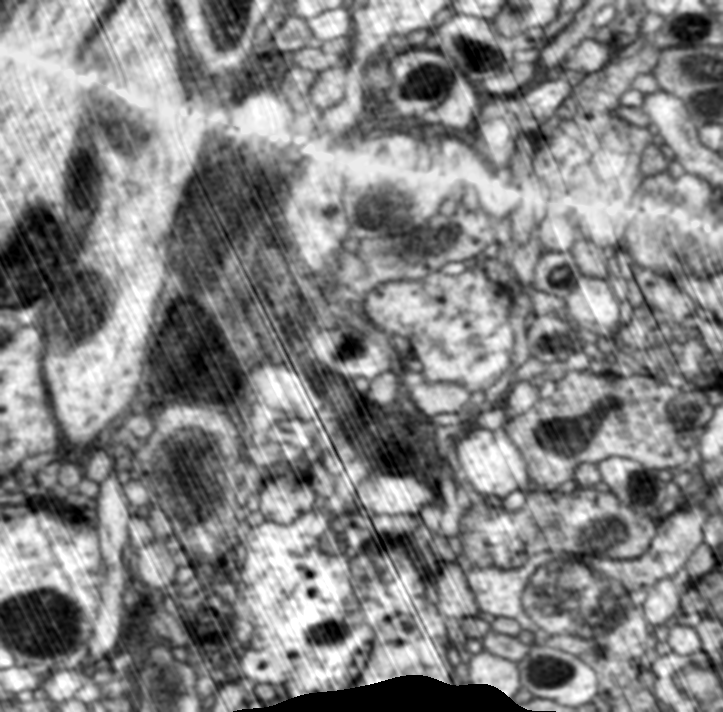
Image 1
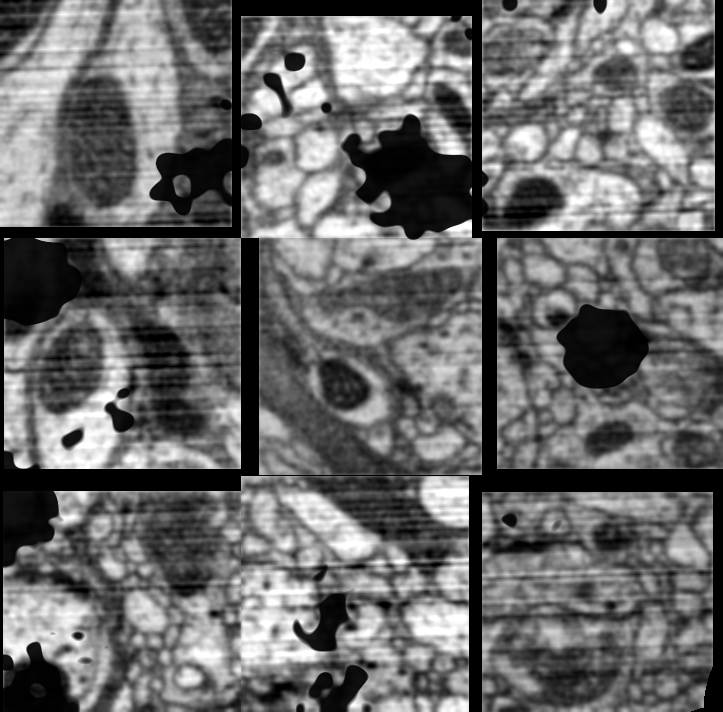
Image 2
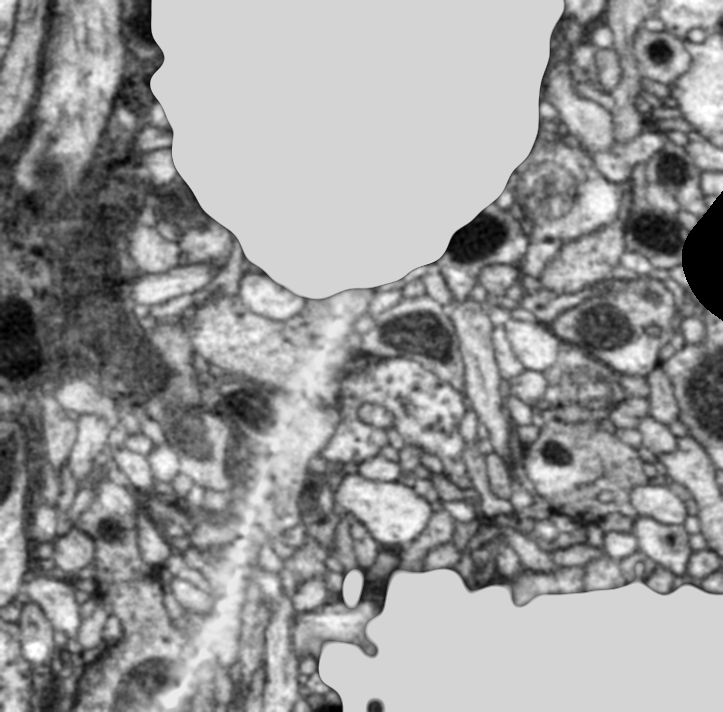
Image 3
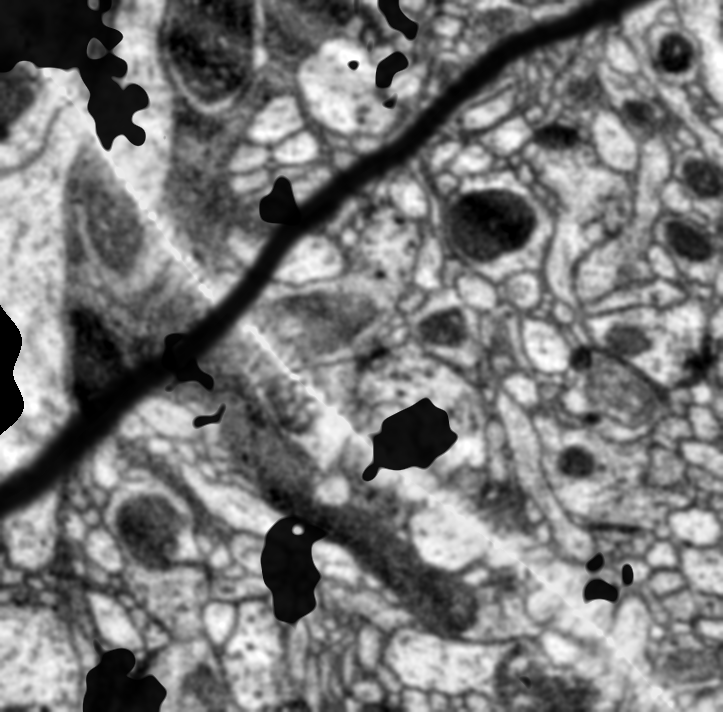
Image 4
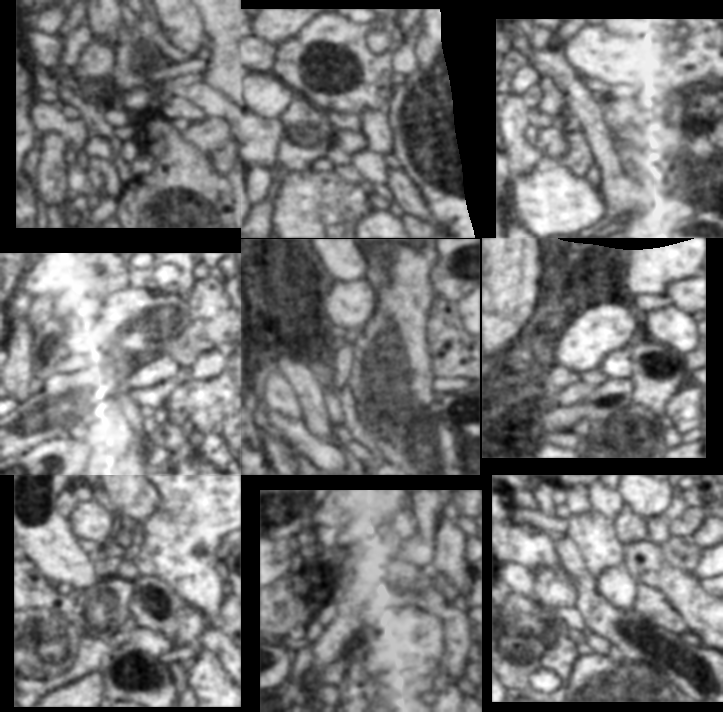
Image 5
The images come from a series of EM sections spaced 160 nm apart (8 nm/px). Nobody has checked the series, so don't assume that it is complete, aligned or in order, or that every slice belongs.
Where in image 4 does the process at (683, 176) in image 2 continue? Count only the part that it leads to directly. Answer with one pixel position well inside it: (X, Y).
(616, 147)

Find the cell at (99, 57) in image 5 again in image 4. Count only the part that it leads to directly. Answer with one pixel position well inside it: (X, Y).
(102, 548)

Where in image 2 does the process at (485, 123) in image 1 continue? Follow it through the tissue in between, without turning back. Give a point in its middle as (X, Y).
(486, 145)

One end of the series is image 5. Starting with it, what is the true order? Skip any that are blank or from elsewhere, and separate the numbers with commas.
5, 3, 4, 2, 1

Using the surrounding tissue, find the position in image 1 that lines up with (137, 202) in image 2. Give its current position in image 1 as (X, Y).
(162, 162)

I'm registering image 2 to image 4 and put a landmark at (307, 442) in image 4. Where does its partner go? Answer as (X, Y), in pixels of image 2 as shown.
(346, 407)

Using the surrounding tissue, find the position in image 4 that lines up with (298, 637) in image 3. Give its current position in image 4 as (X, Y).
(336, 656)

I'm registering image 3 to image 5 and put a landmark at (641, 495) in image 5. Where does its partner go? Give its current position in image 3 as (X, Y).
(647, 529)

